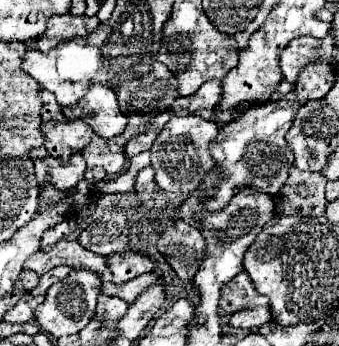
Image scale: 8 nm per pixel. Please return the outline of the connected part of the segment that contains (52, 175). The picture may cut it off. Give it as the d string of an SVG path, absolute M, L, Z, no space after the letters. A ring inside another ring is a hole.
M76 153L68 165L62 165L58 159L46 157L46 159L42 159L42 161L36 161L34 167L36 167L38 185L42 185L44 179L48 177L58 189L68 191L68 189L76 187L80 181L84 181L86 161L82 159L80 153Z

